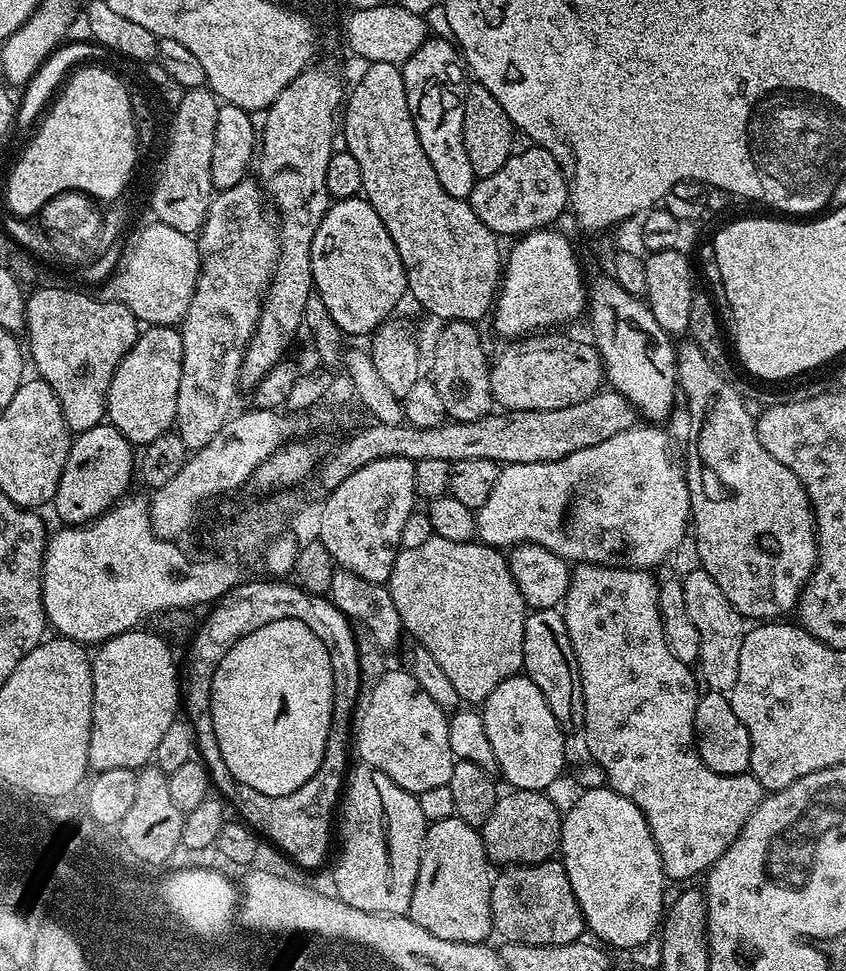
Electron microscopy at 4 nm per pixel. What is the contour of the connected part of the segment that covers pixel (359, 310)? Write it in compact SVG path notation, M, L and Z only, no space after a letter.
M363 198L338 200L329 207L322 218L312 243L312 283L314 289L322 296L329 311L330 318L341 333L349 332L352 336L364 336L376 331L388 316L400 304L400 299L408 292L406 270L402 266L402 258L398 258L398 250L394 246L394 238L386 230L382 218L368 205Z

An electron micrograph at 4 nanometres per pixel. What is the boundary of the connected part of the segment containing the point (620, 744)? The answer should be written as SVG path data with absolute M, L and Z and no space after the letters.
M577 563L568 578L562 615L582 678L582 737L592 755L589 757L602 766L607 787L630 798L642 810L658 846L665 877L683 882L707 873L712 863L726 854L766 793L747 771L736 776L715 773L700 757L694 726L695 706L701 697L696 692L698 676L689 665L678 662L666 646L658 606L660 584L652 576L643 568Z

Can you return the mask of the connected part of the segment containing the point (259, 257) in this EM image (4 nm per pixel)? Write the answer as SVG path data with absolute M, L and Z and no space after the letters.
M246 178L238 182L238 186L217 191L212 201L212 207L208 210L208 219L204 222L204 227L198 233L198 247L200 249L200 277L196 280L196 289L194 298L190 298L190 306L185 314L180 328L180 337L182 338L182 382L178 382L178 410L176 411L176 423L174 425L175 435L182 438L185 449L189 453L199 451L206 446L206 442L214 439L214 434L222 430L222 426L233 415L232 403L236 400L236 392L240 388L240 367L244 361L244 350L248 347L250 338L254 334L256 324L260 320L260 310L266 299L266 293L272 274L276 269L276 258L279 256L278 228L270 217L264 213L264 204L266 205L266 196L259 183L255 179Z

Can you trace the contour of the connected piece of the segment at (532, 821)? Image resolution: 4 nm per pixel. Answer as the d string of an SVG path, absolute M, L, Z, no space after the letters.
M508 790L496 801L494 810L490 810L490 818L482 826L484 849L489 861L499 866L523 866L525 864L541 864L544 860L551 860L560 851L560 822L561 809L556 809L554 801L544 792L522 792Z

